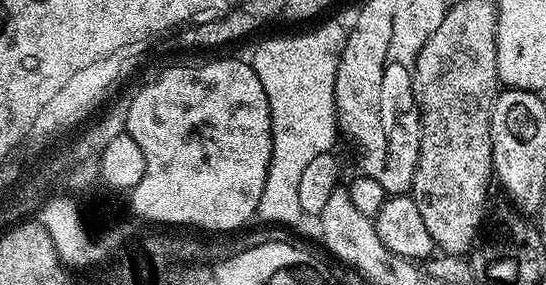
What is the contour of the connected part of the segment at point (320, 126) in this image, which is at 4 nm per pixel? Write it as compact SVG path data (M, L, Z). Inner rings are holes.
M328 21L306 33L266 39L255 49L253 57L250 57L251 67L257 73L265 96L269 99L272 121L273 151L257 214L259 220L266 221L265 224L294 225L300 219L303 220L298 189L304 170L318 155L331 152L335 148L333 145L340 131L335 109L335 79L347 34L345 25L343 27L340 23Z

